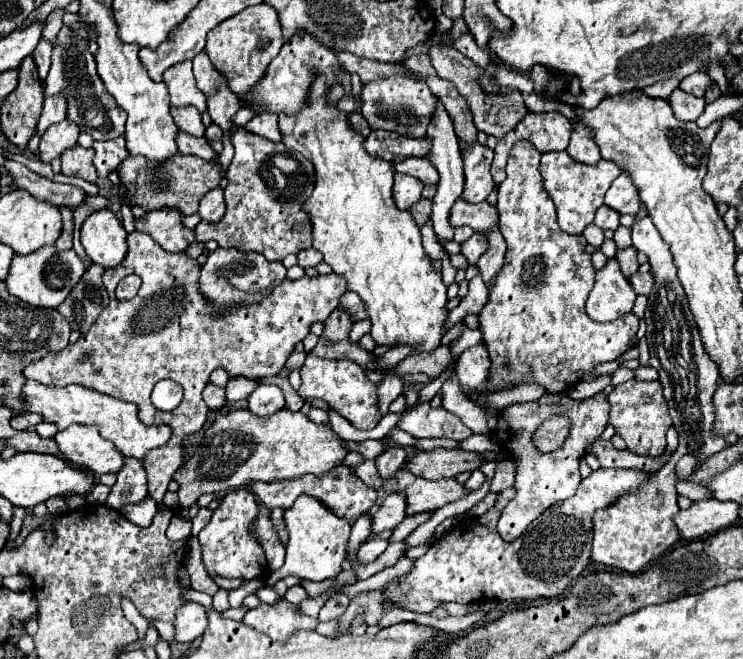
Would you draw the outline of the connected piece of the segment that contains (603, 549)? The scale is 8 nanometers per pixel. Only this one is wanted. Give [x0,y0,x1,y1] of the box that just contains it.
[590,438,687,574]

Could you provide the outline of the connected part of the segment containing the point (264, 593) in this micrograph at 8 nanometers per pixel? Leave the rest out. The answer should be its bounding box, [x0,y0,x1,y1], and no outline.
[254,584,280,604]

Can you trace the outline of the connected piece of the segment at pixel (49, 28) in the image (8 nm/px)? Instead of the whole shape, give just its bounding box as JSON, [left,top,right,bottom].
[42,8,64,46]

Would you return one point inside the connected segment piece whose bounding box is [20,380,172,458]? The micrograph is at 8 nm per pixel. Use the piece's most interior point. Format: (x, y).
(117, 421)

